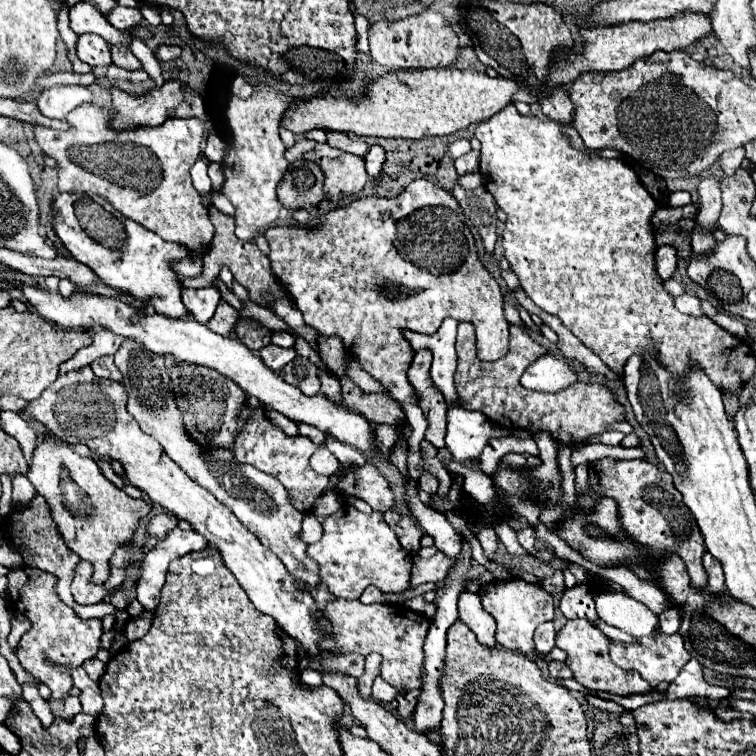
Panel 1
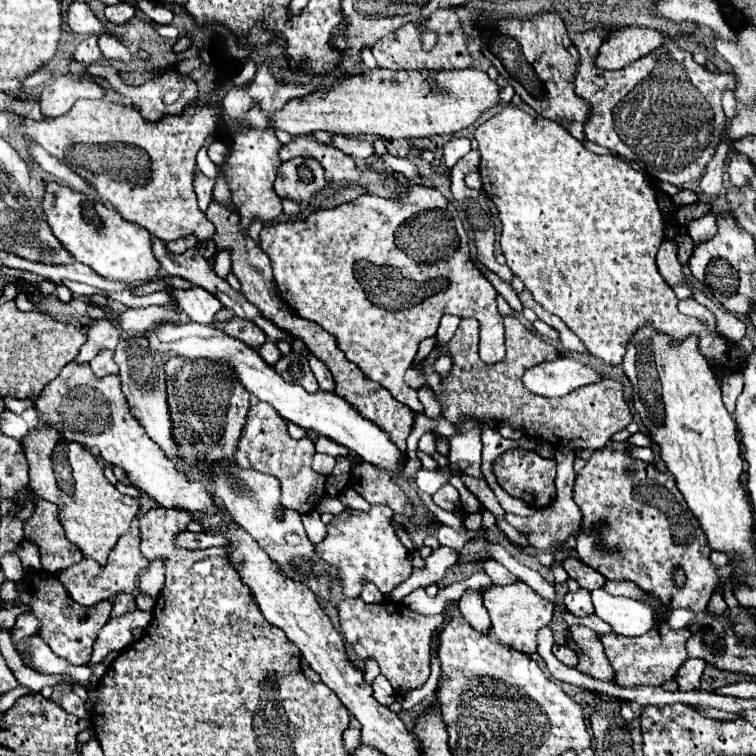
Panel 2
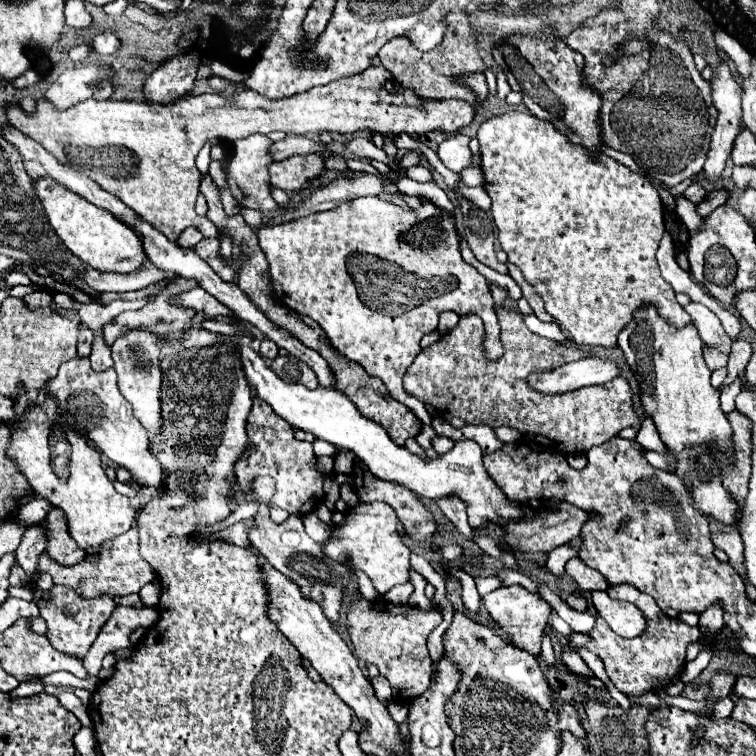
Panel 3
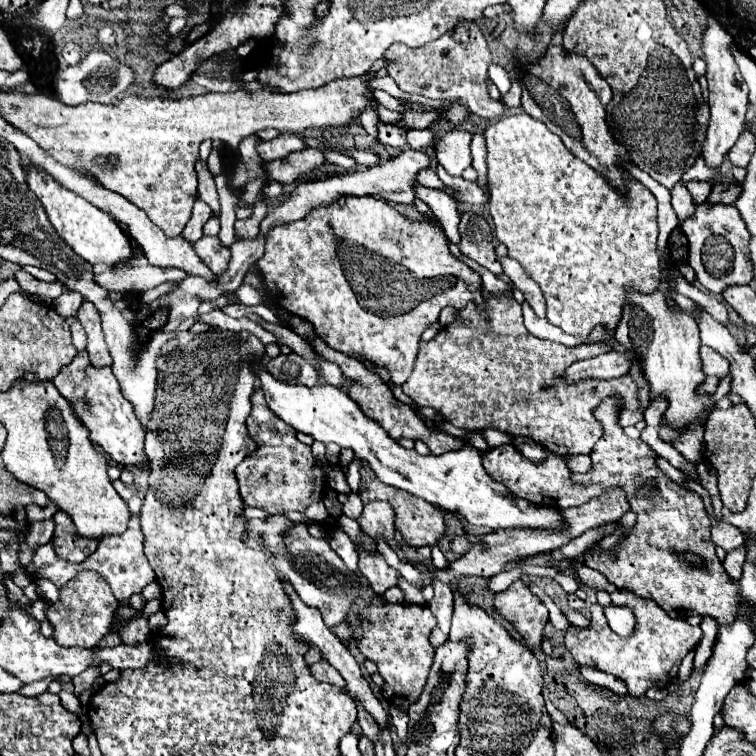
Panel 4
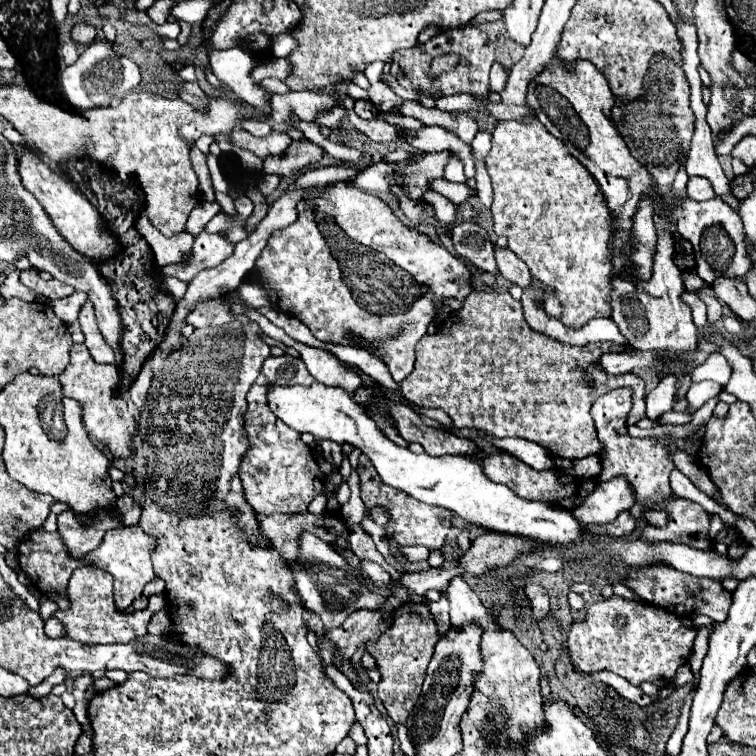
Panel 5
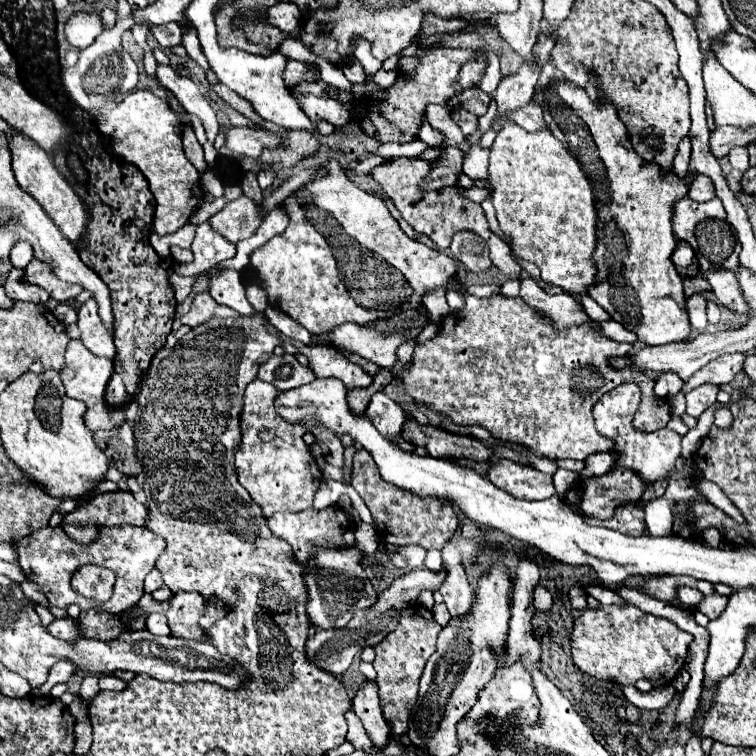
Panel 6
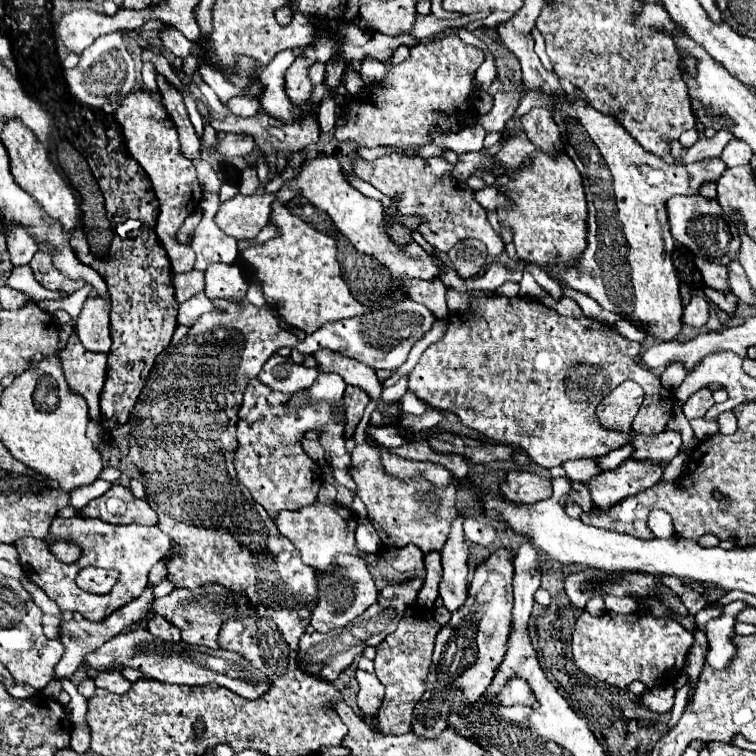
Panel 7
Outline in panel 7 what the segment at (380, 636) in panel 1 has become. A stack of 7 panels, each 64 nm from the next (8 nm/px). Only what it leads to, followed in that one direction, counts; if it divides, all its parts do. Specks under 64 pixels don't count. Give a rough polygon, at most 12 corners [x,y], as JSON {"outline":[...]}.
{"outline":[[406,608],[376,646],[386,688],[372,722],[380,734],[412,730],[440,624]]}

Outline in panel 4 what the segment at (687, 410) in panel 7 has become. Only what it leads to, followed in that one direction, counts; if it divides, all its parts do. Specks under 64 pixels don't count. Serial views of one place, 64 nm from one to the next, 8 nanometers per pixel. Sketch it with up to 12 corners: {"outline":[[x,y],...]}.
{"outline":[[708,376],[698,388],[696,394],[714,394],[719,379]]}

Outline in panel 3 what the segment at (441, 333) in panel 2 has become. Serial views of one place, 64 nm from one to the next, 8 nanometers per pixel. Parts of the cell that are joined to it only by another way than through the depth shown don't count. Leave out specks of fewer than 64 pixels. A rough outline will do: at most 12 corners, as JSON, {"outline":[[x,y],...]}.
{"outline":[[452,310],[440,314],[438,330],[446,334],[456,326],[458,314]]}

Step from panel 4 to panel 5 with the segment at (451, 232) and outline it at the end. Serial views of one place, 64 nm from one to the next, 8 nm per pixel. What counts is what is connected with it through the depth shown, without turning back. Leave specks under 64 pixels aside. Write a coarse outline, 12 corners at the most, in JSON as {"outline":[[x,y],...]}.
{"outline":[[426,192],[424,198],[436,208],[446,224],[454,220],[454,206],[442,194]]}

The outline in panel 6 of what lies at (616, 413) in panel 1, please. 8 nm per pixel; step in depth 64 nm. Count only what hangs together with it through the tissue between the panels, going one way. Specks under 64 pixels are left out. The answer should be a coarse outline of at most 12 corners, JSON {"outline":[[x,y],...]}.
{"outline":[[468,296],[414,350],[410,398],[550,460],[612,450],[592,406],[668,398],[588,324]]}

